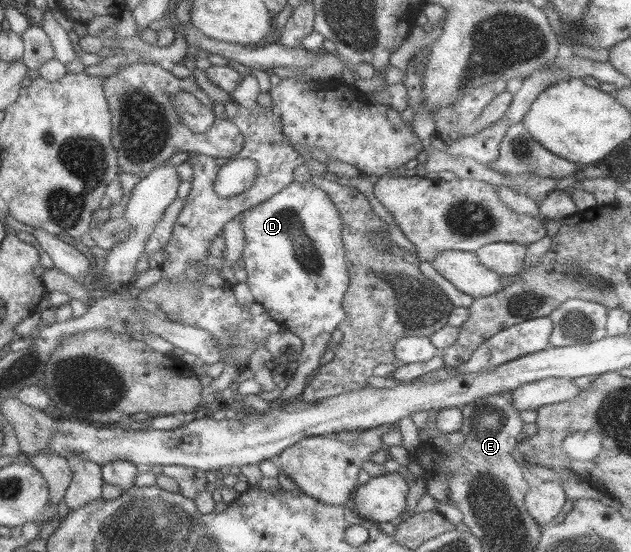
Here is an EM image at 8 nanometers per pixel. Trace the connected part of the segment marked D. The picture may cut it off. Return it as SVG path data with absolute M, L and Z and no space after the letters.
M292 181L269 199L242 211L237 219L242 225L241 231L245 239L240 258L247 274L245 283L252 295L252 301L259 303L273 321L302 341L296 361L297 368L293 371L289 384L284 385L277 401L273 403L278 405L281 400L295 398L303 391L305 377L318 367L319 358L327 347L332 331L344 318L342 294L346 293L348 286L348 269L341 244L341 220L336 205L311 181Z

